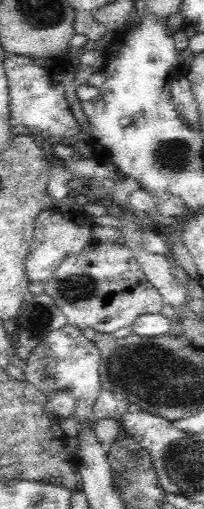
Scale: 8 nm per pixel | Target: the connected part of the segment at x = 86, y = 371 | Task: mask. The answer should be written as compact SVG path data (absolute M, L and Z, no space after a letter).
M66 324L58 330L48 332L42 342L28 354L24 379L37 386L47 397L60 390L69 390L76 397L73 418L88 421L102 390L99 377L100 360L98 348L90 340L86 340L82 329Z

